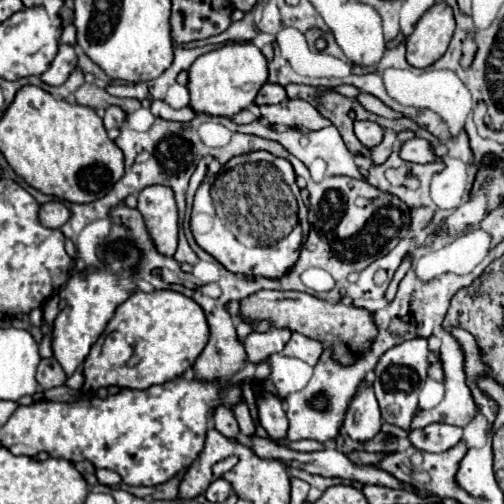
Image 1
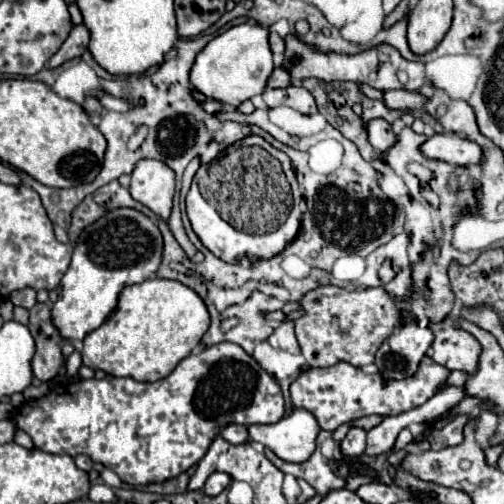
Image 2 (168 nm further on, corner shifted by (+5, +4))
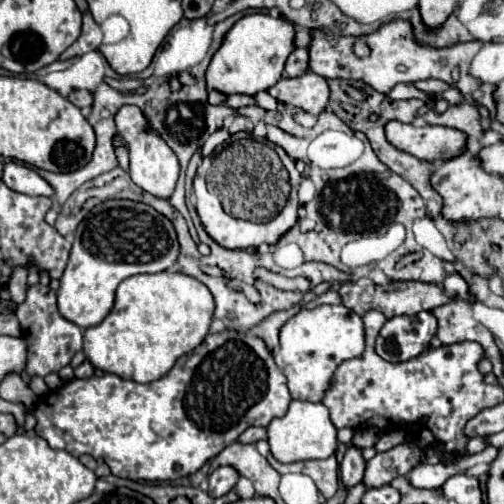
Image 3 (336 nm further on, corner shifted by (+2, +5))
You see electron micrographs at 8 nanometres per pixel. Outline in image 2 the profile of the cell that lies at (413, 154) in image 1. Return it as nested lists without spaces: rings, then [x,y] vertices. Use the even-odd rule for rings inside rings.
[[[449,132],[431,136],[425,144],[421,144],[421,152],[427,158],[437,158],[453,166],[473,166],[481,164],[483,160],[483,150],[477,142],[459,138]]]

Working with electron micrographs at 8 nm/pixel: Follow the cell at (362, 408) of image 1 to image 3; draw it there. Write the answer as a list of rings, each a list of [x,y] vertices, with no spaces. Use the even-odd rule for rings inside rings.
[[[350,445],[342,463],[340,463],[340,479],[346,487],[354,487],[362,481],[366,471],[366,459],[362,457],[362,449],[356,445]]]

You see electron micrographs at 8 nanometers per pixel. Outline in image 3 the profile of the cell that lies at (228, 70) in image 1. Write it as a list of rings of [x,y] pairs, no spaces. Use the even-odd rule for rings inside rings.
[[[266,13],[246,15],[224,35],[222,45],[214,53],[214,57],[206,69],[206,87],[208,87],[208,91],[216,89],[224,95],[234,95],[234,93],[256,95],[258,91],[268,91],[272,85],[276,85],[280,81],[282,71],[284,71],[284,63],[286,63],[290,51],[294,51],[294,29],[292,29],[290,21],[286,21],[284,17],[274,19]]]

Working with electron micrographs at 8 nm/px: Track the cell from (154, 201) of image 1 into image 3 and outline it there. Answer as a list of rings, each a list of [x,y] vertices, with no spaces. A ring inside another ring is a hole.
[[[126,105],[118,111],[116,115],[116,127],[120,131],[120,137],[128,143],[128,151],[130,151],[130,177],[132,181],[148,191],[150,195],[158,197],[158,199],[170,199],[170,195],[174,193],[176,181],[178,181],[178,159],[176,155],[170,151],[170,147],[158,139],[158,135],[154,135],[152,131],[148,133],[146,127],[146,117],[142,115],[142,111],[138,107]]]

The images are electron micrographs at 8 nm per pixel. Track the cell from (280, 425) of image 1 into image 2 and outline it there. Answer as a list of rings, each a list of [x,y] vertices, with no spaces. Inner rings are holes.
[[[223,342],[201,346],[191,352],[169,378],[157,382],[137,382],[133,378],[105,376],[103,380],[77,380],[57,386],[47,396],[27,400],[17,412],[17,426],[25,430],[35,448],[51,454],[85,454],[93,462],[113,470],[121,482],[129,486],[143,486],[151,482],[165,482],[195,466],[211,446],[211,440],[229,424],[273,424],[285,414],[285,400],[277,380],[265,372],[259,362],[247,354],[239,344]]]

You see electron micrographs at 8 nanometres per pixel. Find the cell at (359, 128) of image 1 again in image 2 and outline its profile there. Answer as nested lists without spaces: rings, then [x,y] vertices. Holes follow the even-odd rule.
[[[381,118],[371,120],[367,124],[367,132],[369,132],[371,146],[379,152],[387,152],[397,140],[397,136],[391,132],[391,124],[387,120],[381,120]]]

